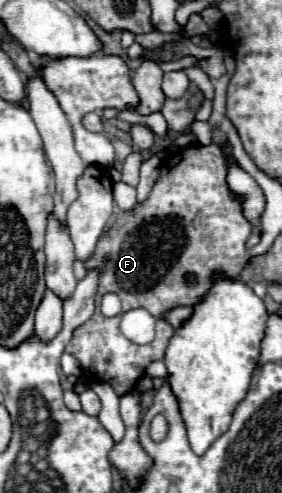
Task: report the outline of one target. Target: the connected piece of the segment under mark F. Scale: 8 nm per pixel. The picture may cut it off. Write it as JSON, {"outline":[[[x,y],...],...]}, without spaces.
{"outline":[[[220,127],[212,129],[210,145],[192,145],[180,153],[174,153],[160,165],[160,177],[154,183],[148,199],[138,203],[134,209],[120,213],[104,237],[98,241],[92,257],[84,263],[86,271],[100,271],[96,305],[100,307],[100,299],[106,293],[118,293],[122,299],[122,313],[142,307],[150,311],[154,317],[160,313],[178,307],[178,305],[194,305],[202,295],[206,295],[210,287],[212,273],[226,273],[230,277],[238,277],[248,251],[246,241],[252,233],[252,223],[244,219],[240,211],[240,199],[228,191],[228,167],[234,163],[234,157],[224,155],[226,135]]]}

